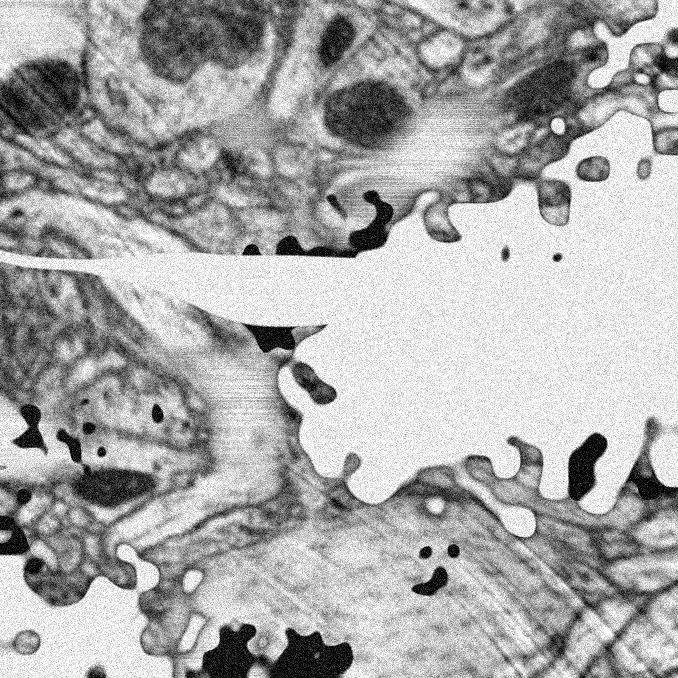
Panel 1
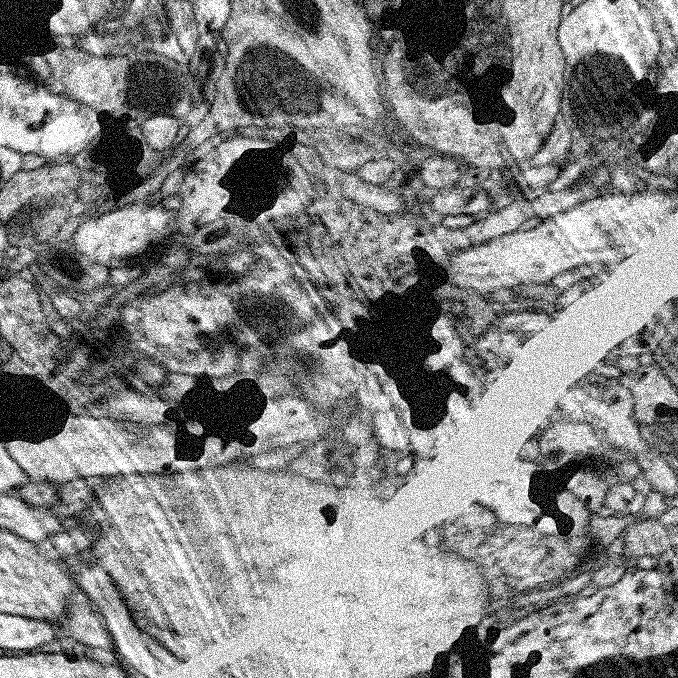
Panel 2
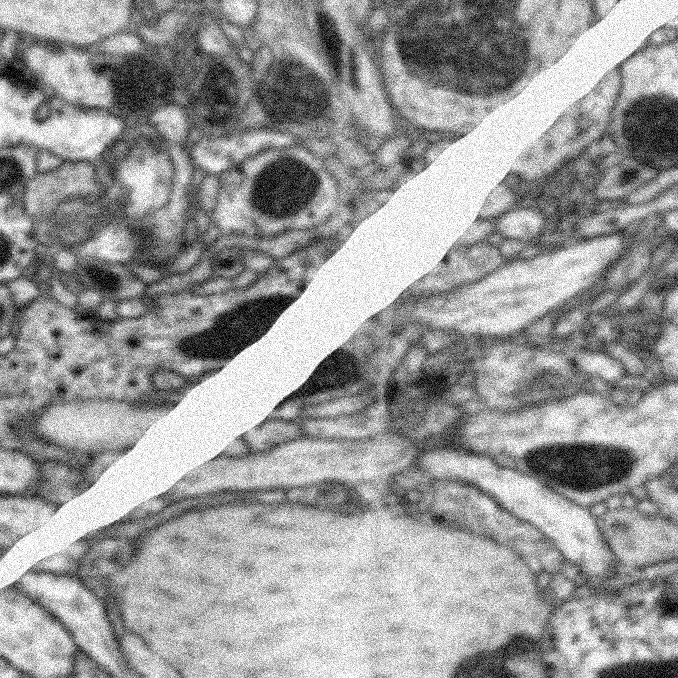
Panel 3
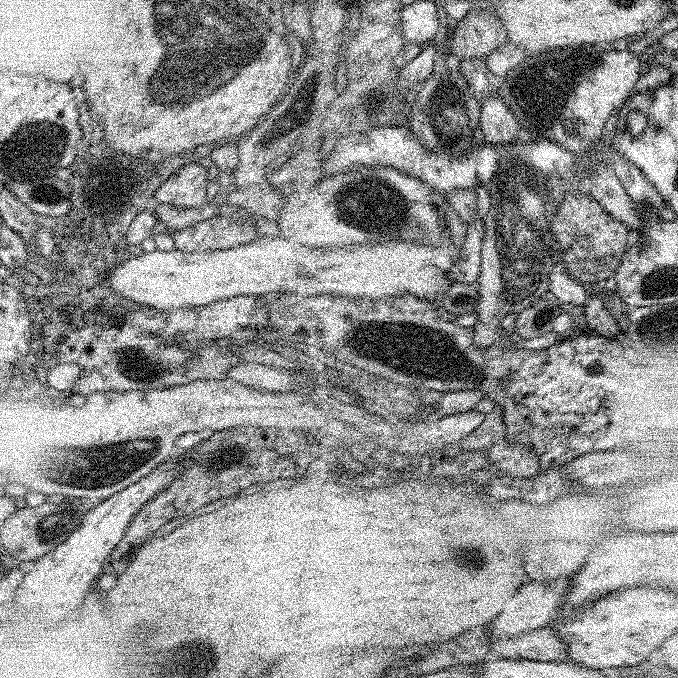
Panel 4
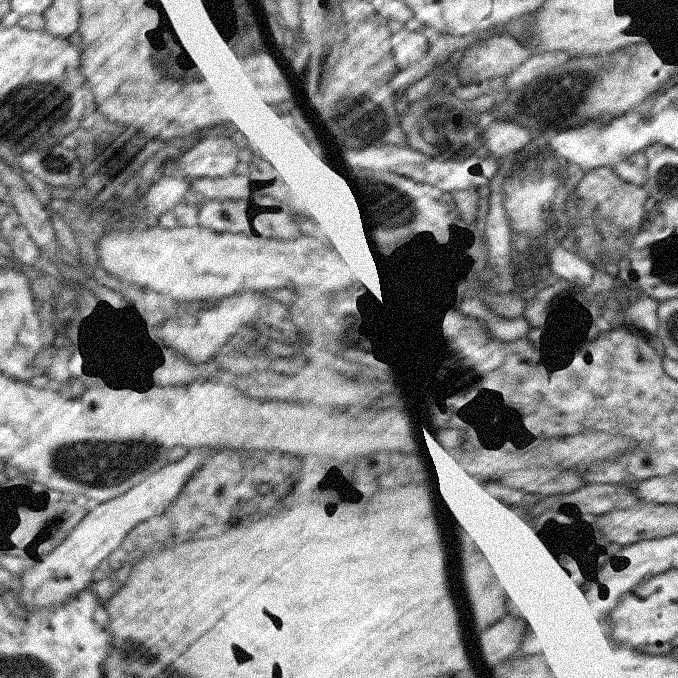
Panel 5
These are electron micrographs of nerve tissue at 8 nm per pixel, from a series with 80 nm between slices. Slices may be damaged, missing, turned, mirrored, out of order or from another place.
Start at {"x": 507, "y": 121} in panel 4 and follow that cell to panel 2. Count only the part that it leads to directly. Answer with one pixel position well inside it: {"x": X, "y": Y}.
{"x": 162, "y": 132}

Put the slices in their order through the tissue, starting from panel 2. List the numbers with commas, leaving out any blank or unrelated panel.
2, 1, 3, 5, 4

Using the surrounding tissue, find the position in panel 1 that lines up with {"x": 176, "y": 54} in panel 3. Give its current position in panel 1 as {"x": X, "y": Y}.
{"x": 510, "y": 78}

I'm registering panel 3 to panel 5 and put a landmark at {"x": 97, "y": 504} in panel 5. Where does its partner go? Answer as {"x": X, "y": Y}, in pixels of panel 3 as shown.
{"x": 588, "y": 508}

